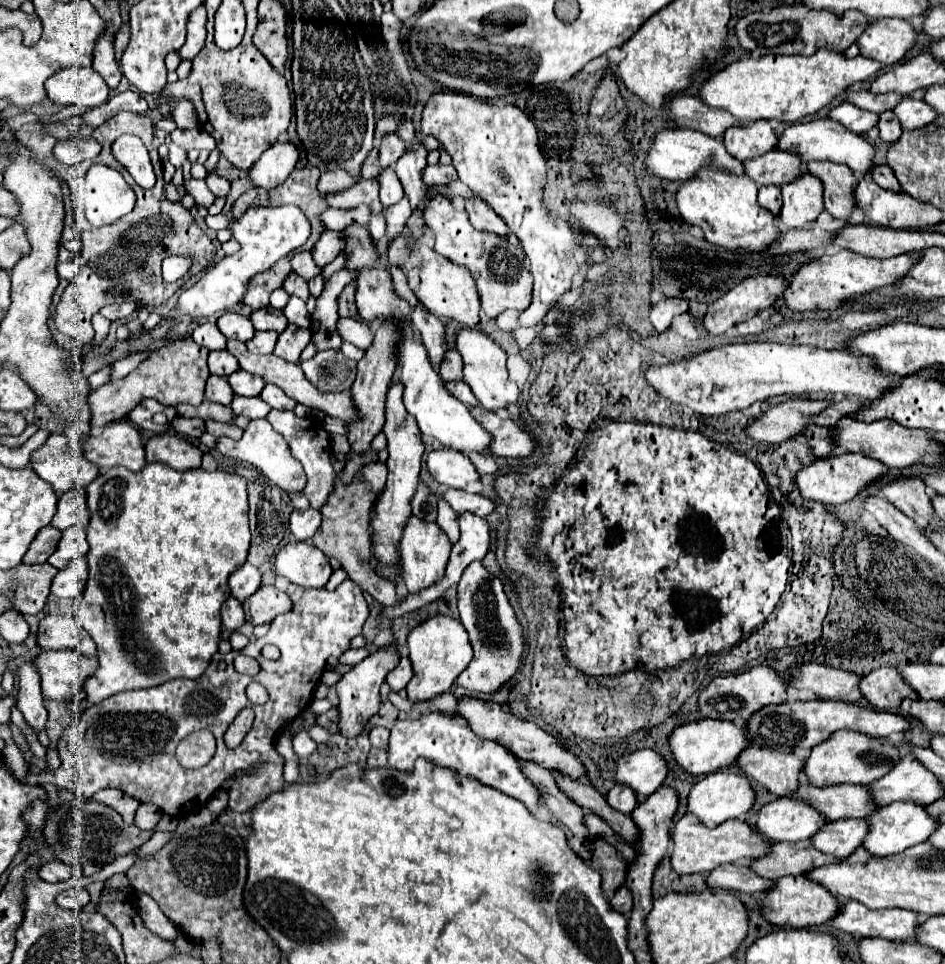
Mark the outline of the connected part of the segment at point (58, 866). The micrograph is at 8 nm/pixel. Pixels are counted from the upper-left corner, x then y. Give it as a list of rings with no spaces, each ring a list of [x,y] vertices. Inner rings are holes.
[[[49,861],[39,869],[39,877],[47,883],[59,883],[59,881],[67,881],[73,873],[73,867],[65,865],[63,861]]]

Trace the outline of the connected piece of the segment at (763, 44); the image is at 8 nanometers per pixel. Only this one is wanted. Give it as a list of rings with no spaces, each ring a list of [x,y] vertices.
[[[783,5],[783,7],[777,7],[773,11],[759,11],[759,13],[751,13],[751,15],[743,17],[743,19],[739,19],[739,23],[737,23],[737,37],[739,37],[739,43],[741,43],[743,49],[747,49],[751,53],[761,53],[761,55],[769,55],[769,53],[779,53],[779,55],[813,55],[821,47],[827,47],[831,51],[843,53],[849,45],[857,43],[859,35],[871,23],[873,23],[873,19],[869,19],[867,15],[863,15],[859,11],[845,11],[843,15],[835,15],[835,13],[829,13],[829,11],[809,9],[807,5]]]

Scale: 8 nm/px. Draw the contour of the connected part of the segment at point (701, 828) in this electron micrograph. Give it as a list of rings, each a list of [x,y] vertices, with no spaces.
[[[685,815],[671,829],[671,841],[673,841],[671,863],[677,873],[709,873],[719,865],[735,863],[741,859],[751,861],[769,853],[769,843],[765,843],[765,837],[753,831],[749,823],[739,819],[729,819],[709,829],[695,815]]]

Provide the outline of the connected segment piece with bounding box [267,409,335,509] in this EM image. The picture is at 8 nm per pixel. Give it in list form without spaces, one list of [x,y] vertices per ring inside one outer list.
[[[273,409],[269,413],[267,421],[273,425],[275,431],[279,431],[287,439],[293,457],[303,465],[303,469],[307,473],[307,485],[305,485],[303,493],[309,499],[313,509],[321,509],[327,503],[327,497],[331,495],[331,491],[335,489],[335,471],[333,471],[331,461],[329,461],[329,457],[331,457],[329,433],[323,429],[321,421],[299,419],[299,417],[295,417],[293,411],[277,411],[277,409]]]

